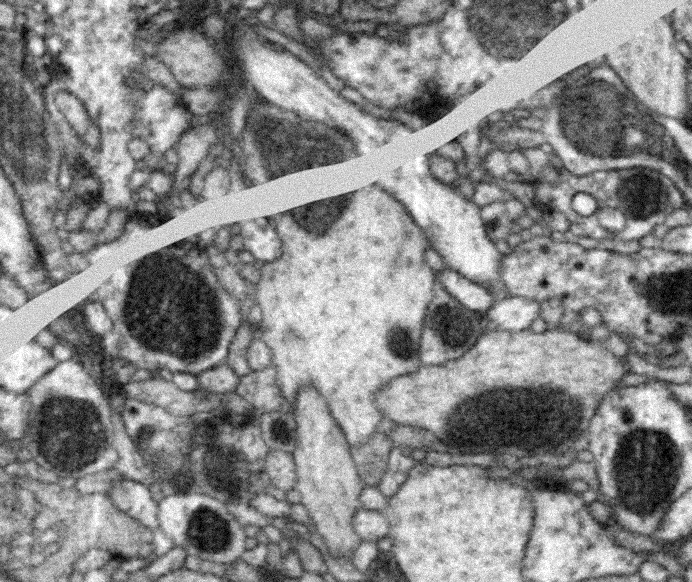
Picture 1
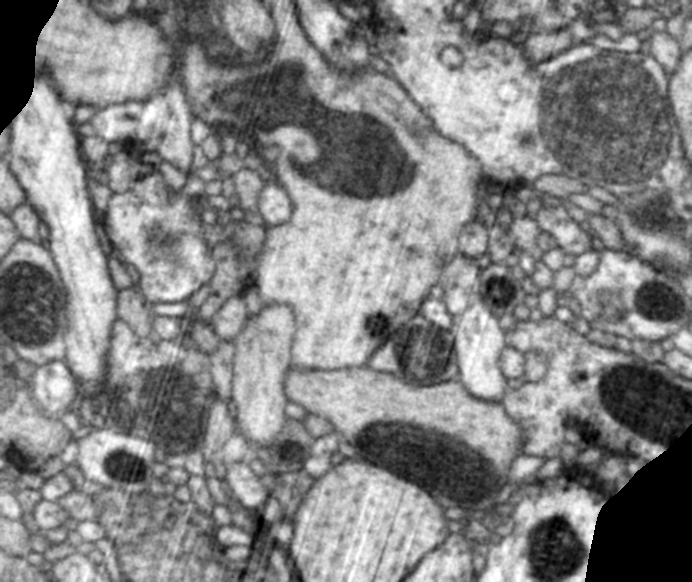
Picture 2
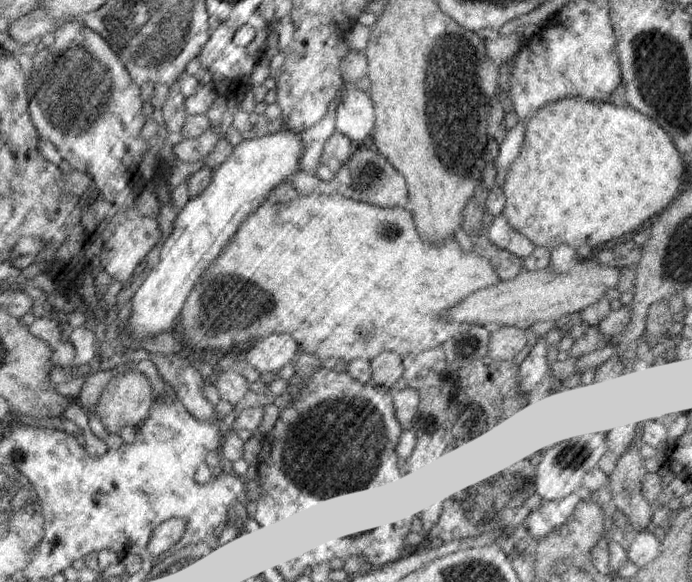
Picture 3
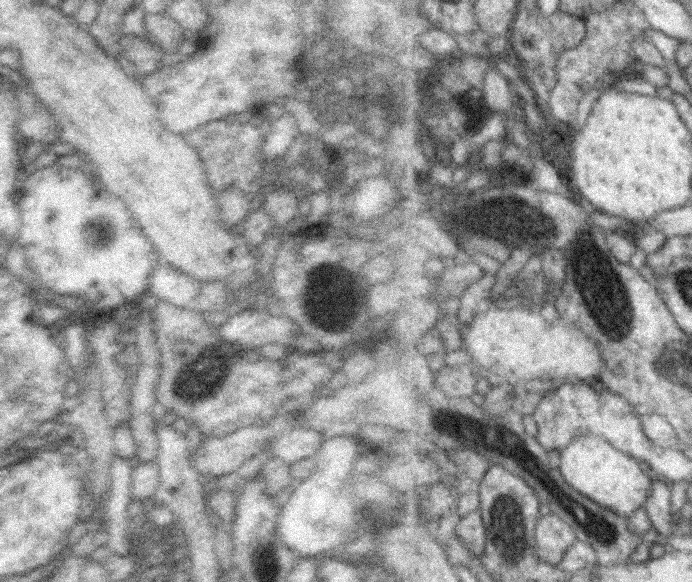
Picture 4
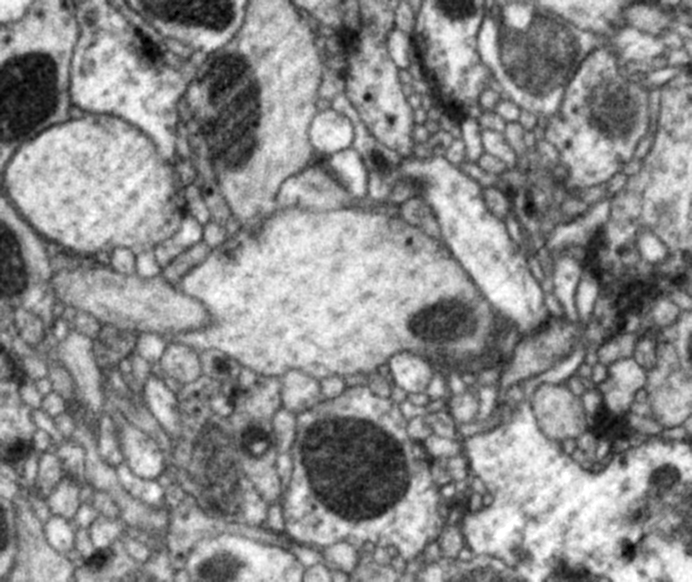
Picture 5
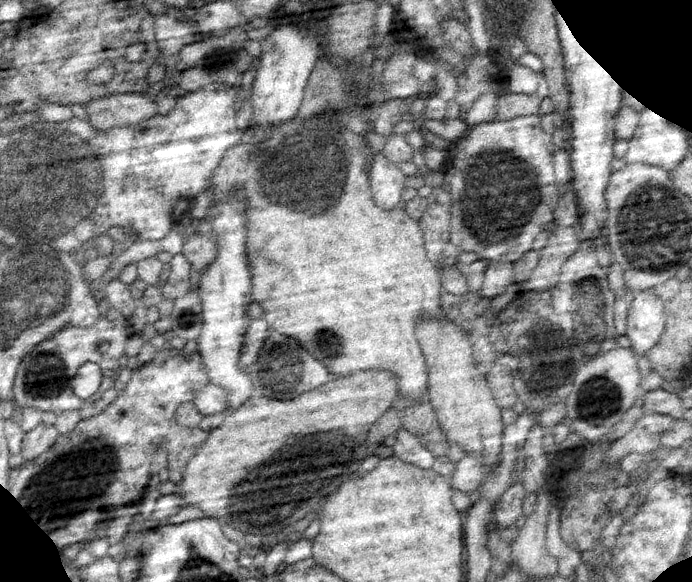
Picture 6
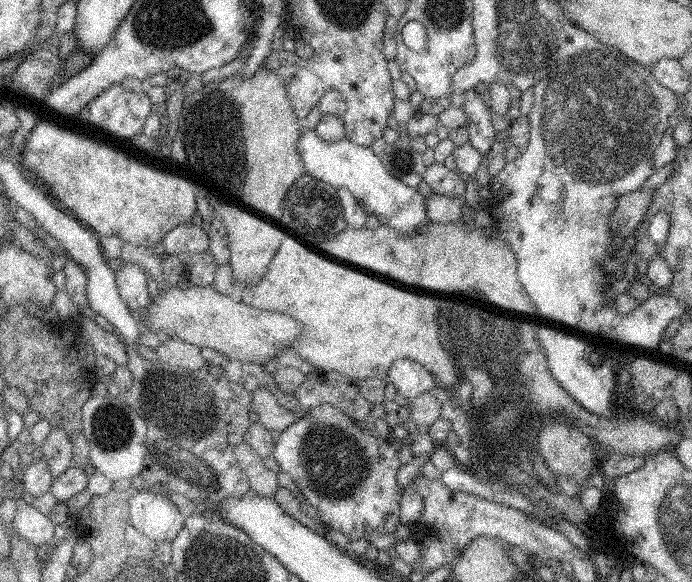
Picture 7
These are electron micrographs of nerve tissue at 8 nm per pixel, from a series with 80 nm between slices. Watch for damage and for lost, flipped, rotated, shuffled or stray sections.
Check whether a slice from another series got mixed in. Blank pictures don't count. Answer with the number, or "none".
4

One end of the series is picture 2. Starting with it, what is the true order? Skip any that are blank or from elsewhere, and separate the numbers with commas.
2, 7, 6, 1, 3, 5

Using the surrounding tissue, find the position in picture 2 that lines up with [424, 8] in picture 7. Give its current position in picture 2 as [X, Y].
[649, 318]

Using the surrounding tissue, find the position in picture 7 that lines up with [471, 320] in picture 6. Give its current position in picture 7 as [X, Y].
[254, 368]

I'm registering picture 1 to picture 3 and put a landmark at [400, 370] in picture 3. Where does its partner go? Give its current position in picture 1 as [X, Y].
[253, 366]

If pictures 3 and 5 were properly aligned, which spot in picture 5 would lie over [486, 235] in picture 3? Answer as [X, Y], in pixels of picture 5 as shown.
[203, 242]

